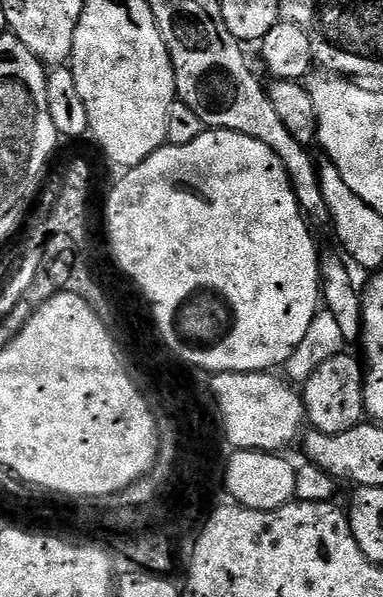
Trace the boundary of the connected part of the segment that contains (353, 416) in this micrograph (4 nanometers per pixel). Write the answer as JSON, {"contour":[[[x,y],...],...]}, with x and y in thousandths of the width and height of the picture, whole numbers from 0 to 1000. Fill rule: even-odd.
{"contour":[[[896,588],[854,601],[825,618],[783,652],[789,678],[799,683],[799,705],[812,720],[888,729],[888,722],[919,722],[919,715],[948,710],[956,698],[950,682],[950,611]]]}

